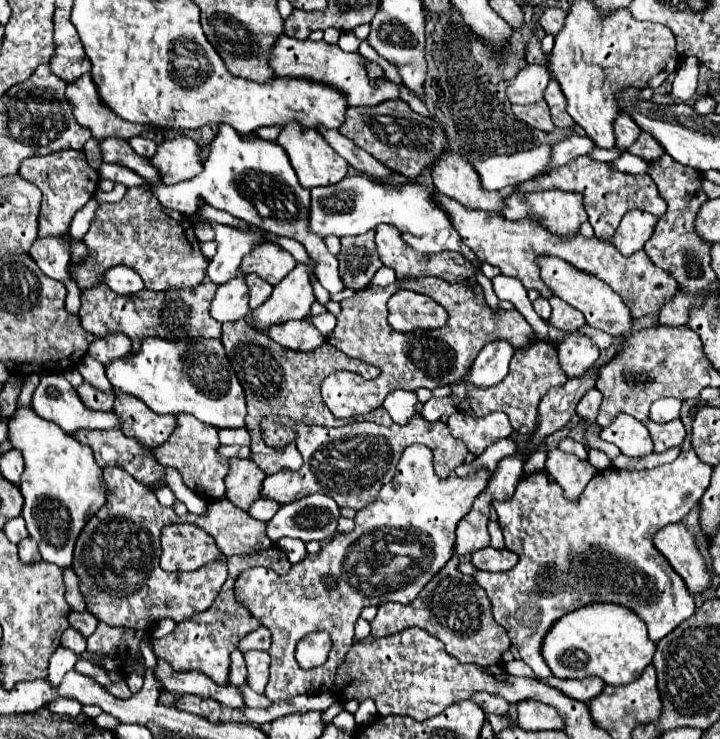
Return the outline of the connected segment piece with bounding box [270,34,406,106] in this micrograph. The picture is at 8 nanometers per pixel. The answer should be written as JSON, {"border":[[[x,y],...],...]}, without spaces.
{"border":[[[286,34],[278,38],[274,44],[270,66],[278,76],[290,76],[290,78],[304,78],[310,82],[326,84],[332,88],[338,88],[340,94],[346,96],[348,106],[374,106],[382,104],[386,100],[400,98],[400,88],[406,88],[404,84],[396,84],[388,78],[378,78],[378,82],[370,82],[366,74],[366,58],[360,52],[344,52],[338,44],[326,44],[326,42],[312,42],[312,40],[296,40]]]}

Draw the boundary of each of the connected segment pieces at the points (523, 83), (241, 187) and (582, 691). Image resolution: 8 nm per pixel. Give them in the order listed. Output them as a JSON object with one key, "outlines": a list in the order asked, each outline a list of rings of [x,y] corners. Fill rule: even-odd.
{"outlines":[[[[528,64],[508,86],[508,98],[514,104],[534,104],[544,100],[552,74],[542,64]]],[[[220,124],[216,138],[210,142],[210,154],[204,162],[204,172],[200,172],[196,178],[188,182],[180,182],[174,186],[160,184],[158,188],[152,190],[166,208],[174,208],[184,216],[190,216],[194,212],[194,198],[202,196],[210,206],[226,210],[232,216],[246,220],[248,224],[264,228],[272,234],[296,238],[318,262],[316,266],[318,282],[330,294],[338,294],[346,288],[342,286],[342,278],[338,274],[338,260],[328,252],[320,236],[308,232],[310,190],[300,186],[294,168],[290,166],[290,158],[286,150],[278,146],[278,142],[262,138],[242,138],[232,126]],[[260,210],[266,212],[260,214]]],[[[550,676],[546,682],[554,688],[558,688],[558,690],[562,690],[566,696],[580,700],[580,702],[590,702],[604,688],[602,678],[596,678],[596,676],[588,676],[588,678],[582,678],[582,680],[560,680],[556,676]]]]}

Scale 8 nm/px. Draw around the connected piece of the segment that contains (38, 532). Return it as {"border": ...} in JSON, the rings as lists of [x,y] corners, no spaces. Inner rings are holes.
{"border":[[[18,408],[10,418],[10,440],[12,446],[18,448],[24,456],[24,472],[20,478],[20,492],[24,496],[22,518],[26,520],[26,528],[30,536],[38,542],[42,560],[54,562],[56,566],[72,566],[72,552],[78,534],[86,526],[86,522],[106,504],[106,484],[102,478],[102,468],[96,464],[90,446],[76,442],[70,434],[66,434],[60,426],[50,420],[34,414],[32,408]]]}

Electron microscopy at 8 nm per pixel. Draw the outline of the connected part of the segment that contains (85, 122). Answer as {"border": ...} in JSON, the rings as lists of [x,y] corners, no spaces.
{"border":[[[84,74],[76,82],[68,84],[66,98],[74,106],[74,116],[78,124],[92,130],[96,140],[112,136],[130,140],[134,136],[142,136],[144,132],[156,132],[156,126],[126,122],[118,118],[110,108],[102,106],[102,100],[98,100],[98,88],[94,86],[90,74]]]}

